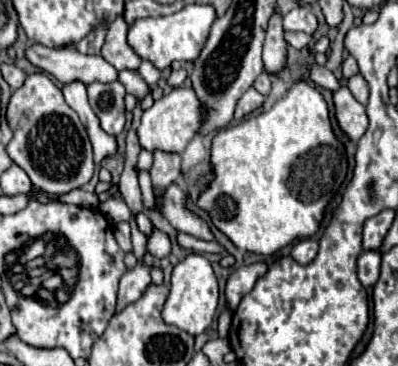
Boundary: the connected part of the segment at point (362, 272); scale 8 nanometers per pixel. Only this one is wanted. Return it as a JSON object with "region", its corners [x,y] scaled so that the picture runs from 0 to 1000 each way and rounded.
{"region":[[[912,686],[897,708],[897,751],[912,784],[937,784],[952,757],[957,691],[952,686]]]}

